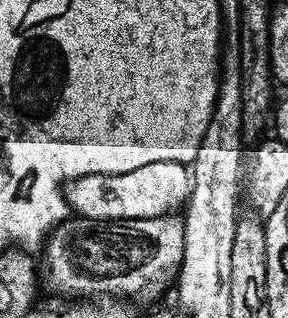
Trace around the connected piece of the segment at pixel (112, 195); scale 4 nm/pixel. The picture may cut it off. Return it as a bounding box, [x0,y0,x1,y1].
[64,162,192,222]

